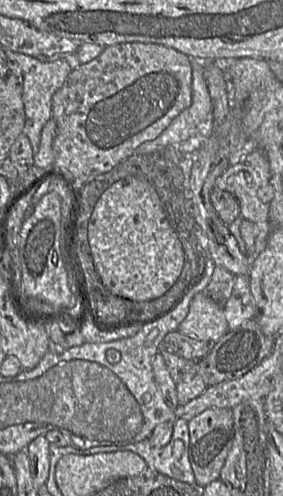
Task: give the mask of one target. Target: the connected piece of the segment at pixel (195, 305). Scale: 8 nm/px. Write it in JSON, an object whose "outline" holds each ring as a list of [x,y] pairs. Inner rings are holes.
{"outline":[[[206,292],[197,293],[177,330],[197,340],[217,342],[229,330],[223,305]]]}

